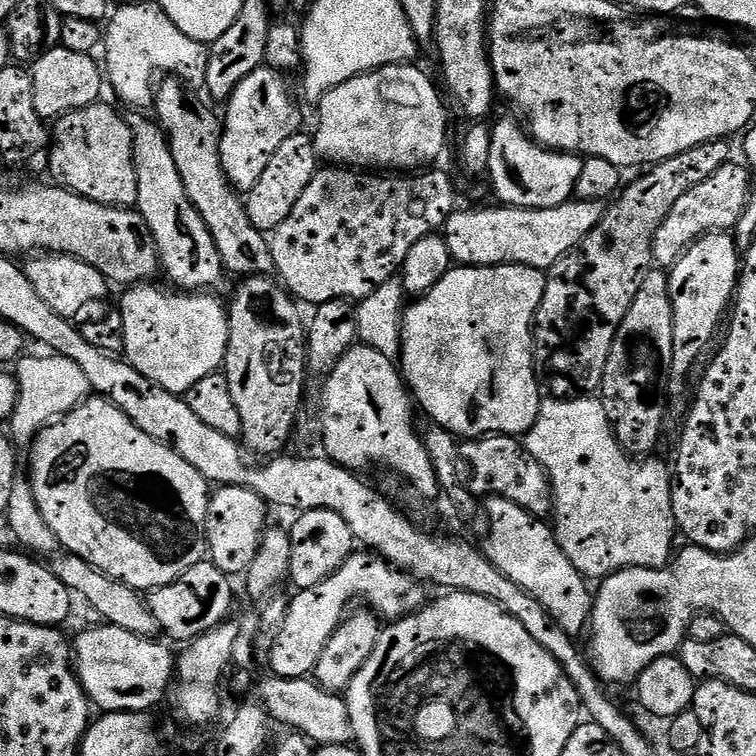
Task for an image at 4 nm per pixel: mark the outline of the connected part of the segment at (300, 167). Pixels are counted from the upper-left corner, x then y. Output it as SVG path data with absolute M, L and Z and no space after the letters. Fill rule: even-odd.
M303 131L296 132L290 138L286 138L282 146L278 146L278 151L274 158L270 158L262 178L258 178L258 182L254 182L254 186L246 194L250 222L254 222L256 229L262 233L275 232L278 226L282 226L282 222L286 222L286 218L290 218L290 210L294 210L298 198L302 198L302 190L310 186L317 174L316 141L311 135L304 135Z

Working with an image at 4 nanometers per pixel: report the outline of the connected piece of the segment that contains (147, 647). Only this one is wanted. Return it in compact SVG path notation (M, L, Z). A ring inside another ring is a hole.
M104 624L100 628L88 628L74 640L74 671L80 680L89 701L104 712L148 712L160 699L169 695L174 684L177 657L167 648L167 643L159 644L159 639L130 634L130 630Z

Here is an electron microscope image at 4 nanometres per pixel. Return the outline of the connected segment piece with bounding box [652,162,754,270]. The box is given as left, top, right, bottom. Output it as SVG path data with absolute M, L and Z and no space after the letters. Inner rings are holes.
M729 162L722 170L714 170L706 182L694 186L694 190L686 190L678 202L674 202L674 210L666 214L666 222L658 226L658 234L654 238L652 259L661 269L671 269L678 262L680 255L693 244L699 236L709 236L711 232L728 232L735 229L748 205L749 196L753 195L753 177L743 163Z

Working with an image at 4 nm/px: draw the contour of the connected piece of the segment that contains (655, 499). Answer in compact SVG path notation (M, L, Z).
M594 394L579 397L545 397L534 426L525 433L528 453L547 470L552 481L553 532L585 579L603 580L623 568L664 568L672 558L677 526L673 518L672 472L657 458L635 460L630 457L613 434L605 404Z

